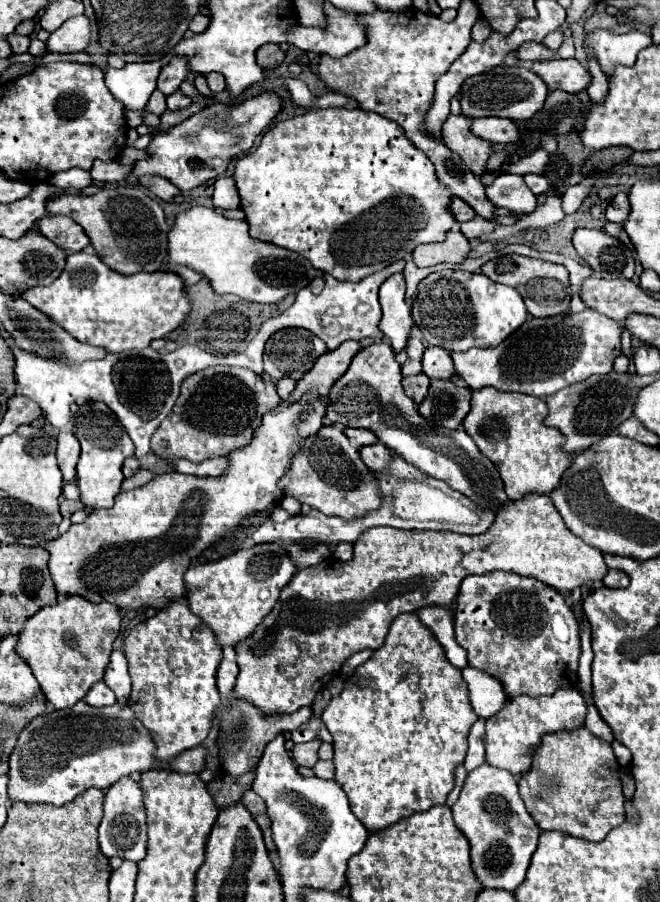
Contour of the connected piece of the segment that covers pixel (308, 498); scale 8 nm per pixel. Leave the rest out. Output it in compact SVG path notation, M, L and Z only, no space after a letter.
M338 425L322 427L316 435L306 439L304 449L294 457L292 467L280 479L280 487L284 489L284 495L292 495L300 503L340 519L362 519L382 503L374 473L364 465L358 447L350 443Z

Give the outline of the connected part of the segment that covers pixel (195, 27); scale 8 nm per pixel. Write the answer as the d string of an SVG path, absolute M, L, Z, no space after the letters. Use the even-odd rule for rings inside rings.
M198 13L196 19L192 19L192 23L190 23L190 31L192 33L204 33L208 29L208 25L210 25L210 17Z

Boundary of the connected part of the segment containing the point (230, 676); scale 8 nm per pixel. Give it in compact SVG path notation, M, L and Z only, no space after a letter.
M222 659L218 673L216 673L216 681L218 681L218 691L222 697L228 697L236 685L236 677L238 677L238 665L236 661L228 661Z

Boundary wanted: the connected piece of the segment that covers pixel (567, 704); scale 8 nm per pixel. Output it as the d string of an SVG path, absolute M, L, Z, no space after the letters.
M558 689L548 697L510 697L506 705L486 719L486 763L510 771L514 777L524 775L532 767L532 755L546 733L574 731L584 725L586 703L578 689Z

